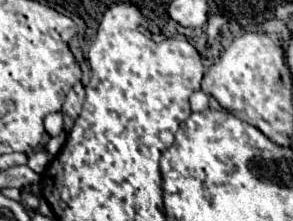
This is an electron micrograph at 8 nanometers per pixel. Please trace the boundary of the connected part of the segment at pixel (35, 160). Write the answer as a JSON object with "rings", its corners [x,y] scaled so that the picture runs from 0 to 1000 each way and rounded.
{"rings":[[[137,679],[137,688],[123,688],[123,697],[109,697],[102,715],[96,715],[96,751],[116,769],[116,778],[130,778],[130,787],[143,787],[150,778],[150,760],[157,760],[157,742],[171,733],[171,697],[157,688],[157,679]]]}

